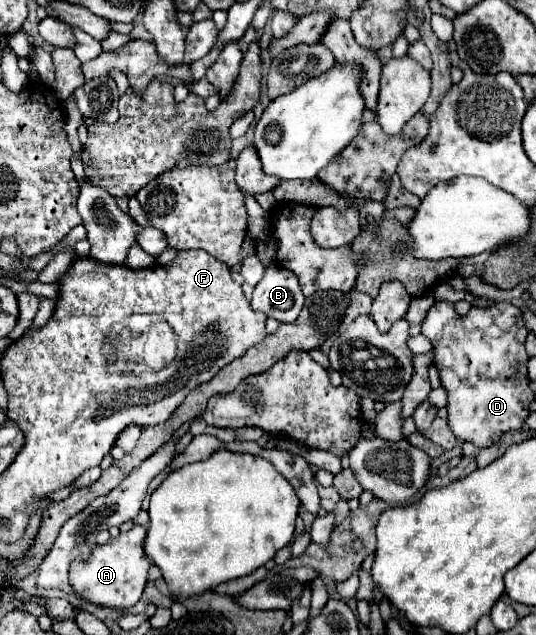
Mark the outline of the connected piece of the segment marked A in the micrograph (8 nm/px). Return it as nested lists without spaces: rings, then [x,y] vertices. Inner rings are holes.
[[[134,525],[130,531],[120,533],[118,537],[110,539],[104,545],[96,545],[86,561],[72,561],[70,565],[70,585],[72,591],[100,607],[112,607],[112,609],[130,609],[138,603],[142,597],[142,591],[148,581],[148,569],[150,561],[146,559],[142,551],[142,543],[146,537],[146,527]]]

